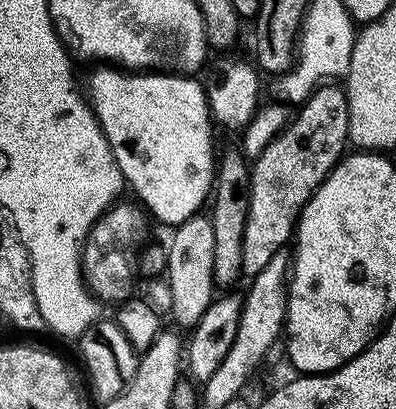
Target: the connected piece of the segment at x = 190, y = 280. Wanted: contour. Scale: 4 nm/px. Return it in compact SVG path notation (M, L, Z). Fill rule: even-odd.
M200 214L181 222L172 232L175 233L171 236L171 245L165 248L167 255L165 279L167 278L167 288L171 291L171 316L180 324L178 325L180 329L190 330L195 327L201 314L205 314L217 292L213 278L213 222L210 215Z

